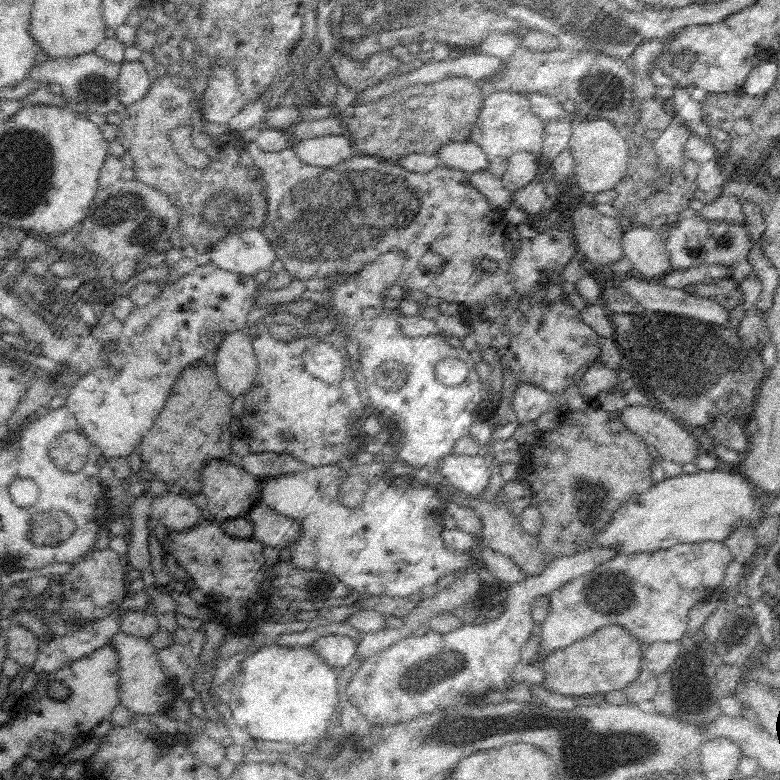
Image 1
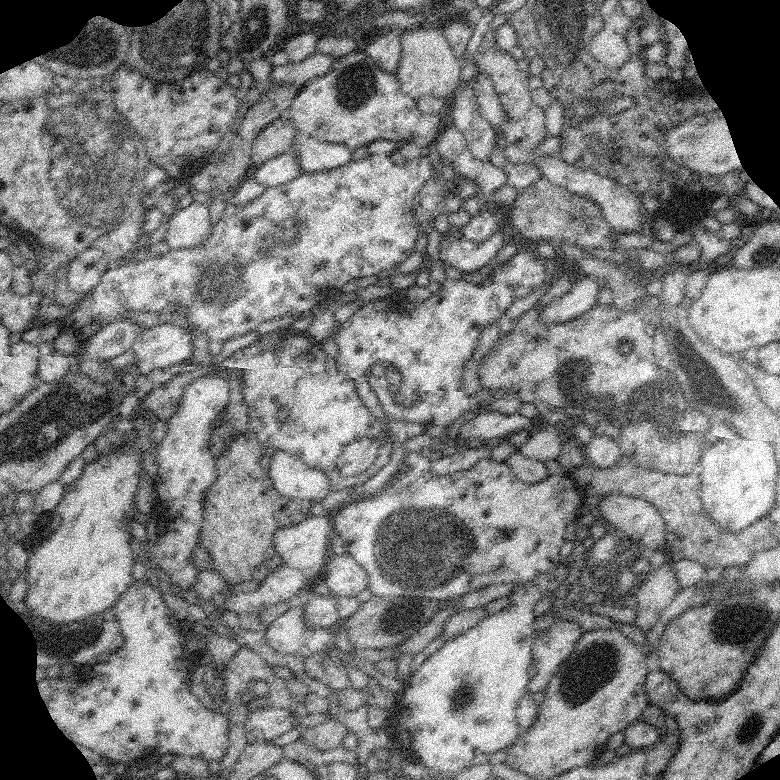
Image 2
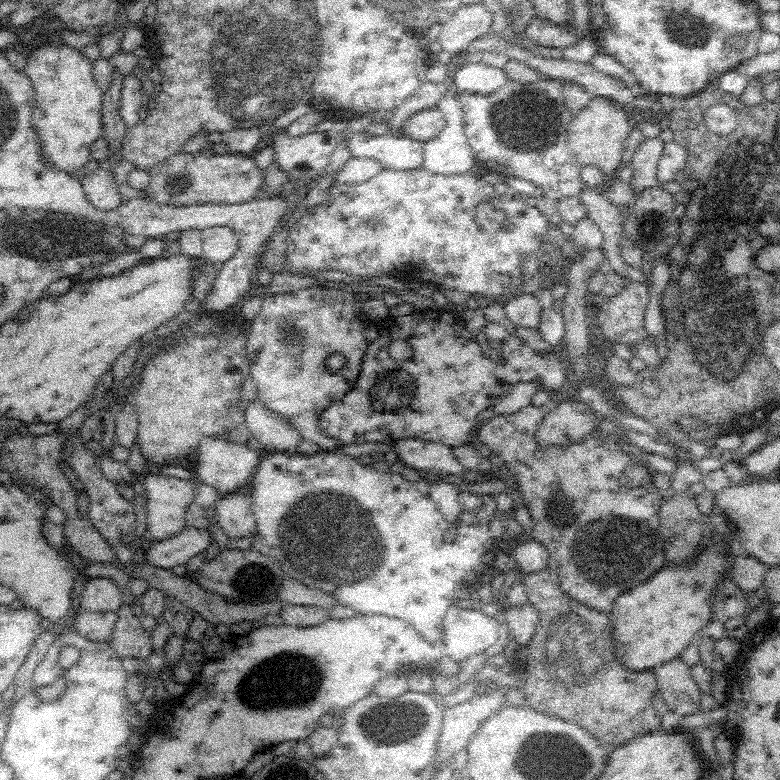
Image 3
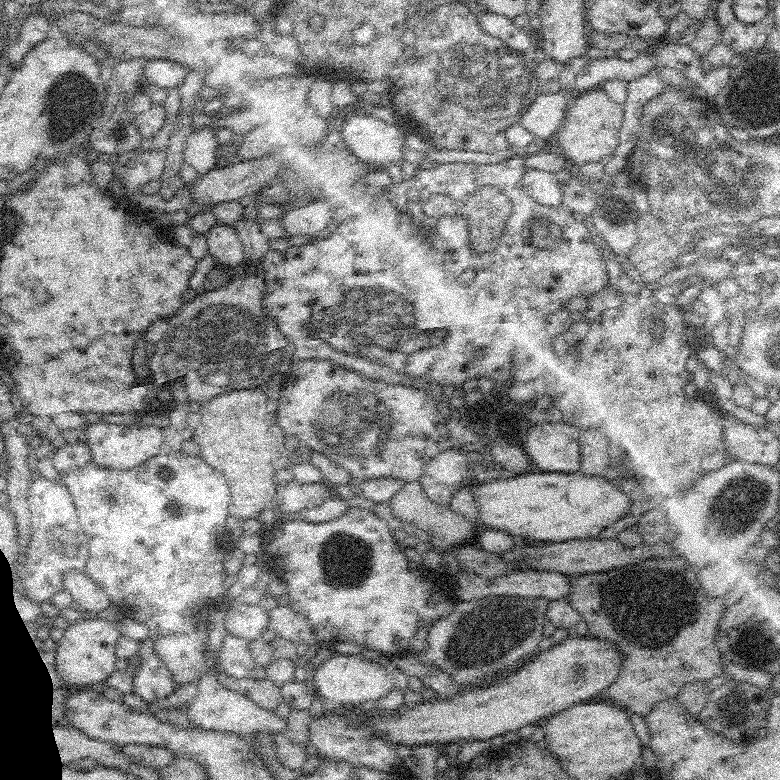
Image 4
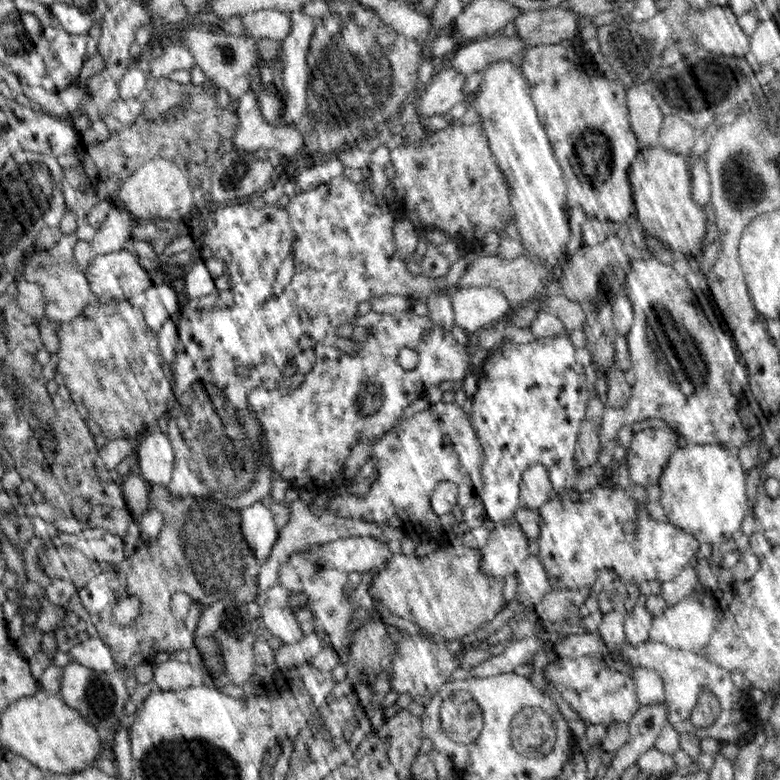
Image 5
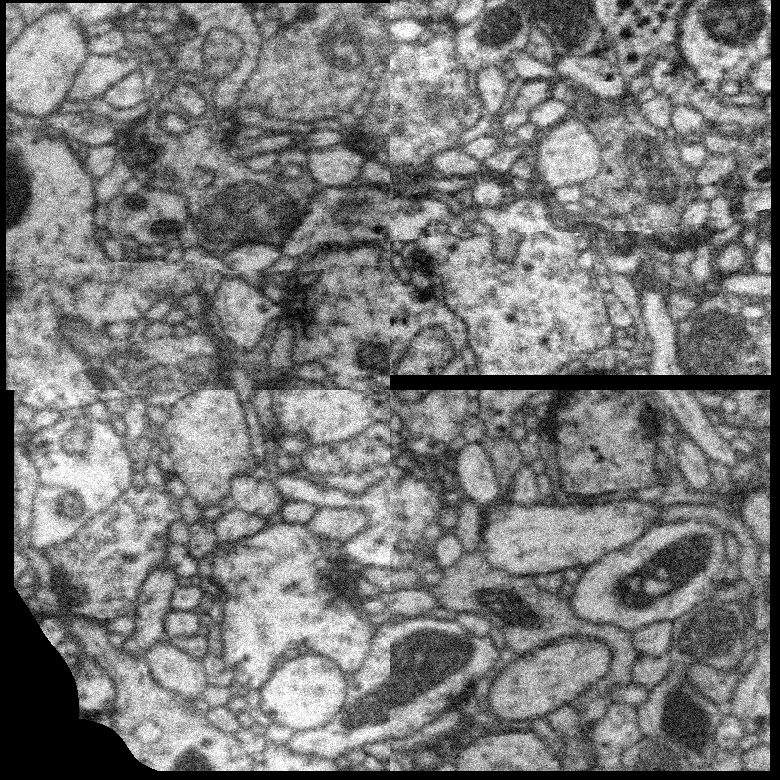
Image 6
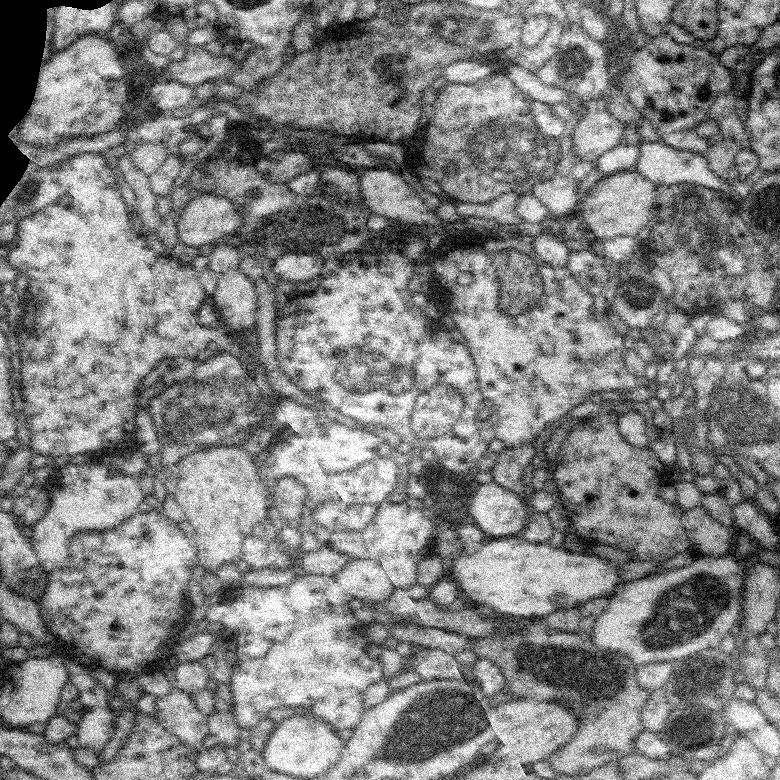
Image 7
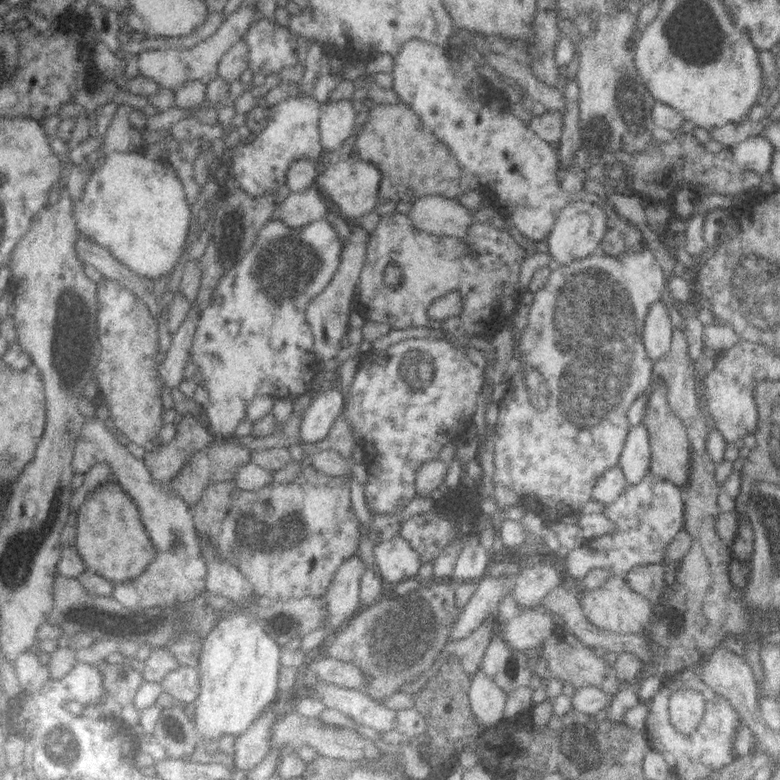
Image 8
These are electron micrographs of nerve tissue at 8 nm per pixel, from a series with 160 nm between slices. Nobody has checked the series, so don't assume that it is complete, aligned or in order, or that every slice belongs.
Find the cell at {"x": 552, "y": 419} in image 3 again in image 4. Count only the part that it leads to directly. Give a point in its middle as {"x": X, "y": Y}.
{"x": 749, "y": 444}

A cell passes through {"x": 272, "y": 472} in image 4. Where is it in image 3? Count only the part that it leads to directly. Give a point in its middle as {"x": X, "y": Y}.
{"x": 190, "y": 390}

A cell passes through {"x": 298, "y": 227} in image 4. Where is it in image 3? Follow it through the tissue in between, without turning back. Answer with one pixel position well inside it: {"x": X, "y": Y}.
{"x": 220, "y": 243}

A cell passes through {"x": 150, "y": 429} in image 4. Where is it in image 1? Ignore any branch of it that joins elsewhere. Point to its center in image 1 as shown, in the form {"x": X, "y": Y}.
{"x": 63, "y": 525}

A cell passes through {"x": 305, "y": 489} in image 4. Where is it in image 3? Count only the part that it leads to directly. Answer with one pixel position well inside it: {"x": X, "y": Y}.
{"x": 226, "y": 466}

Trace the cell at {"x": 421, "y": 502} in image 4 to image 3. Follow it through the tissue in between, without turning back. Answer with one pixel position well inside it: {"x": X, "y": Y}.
{"x": 235, "y": 514}

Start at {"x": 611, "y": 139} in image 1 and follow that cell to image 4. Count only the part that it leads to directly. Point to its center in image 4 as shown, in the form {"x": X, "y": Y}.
{"x": 592, "y": 130}

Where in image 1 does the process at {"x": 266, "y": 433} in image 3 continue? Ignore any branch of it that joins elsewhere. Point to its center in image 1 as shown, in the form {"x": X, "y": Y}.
{"x": 235, "y": 364}

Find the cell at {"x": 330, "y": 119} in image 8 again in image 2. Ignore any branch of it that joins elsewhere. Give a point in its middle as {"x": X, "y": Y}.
{"x": 281, "y": 584}

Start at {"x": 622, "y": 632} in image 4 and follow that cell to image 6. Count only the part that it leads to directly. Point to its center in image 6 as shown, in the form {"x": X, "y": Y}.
{"x": 530, "y": 619}

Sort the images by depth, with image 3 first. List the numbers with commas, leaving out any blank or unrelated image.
3, 2, 8, 1, 5, 6, 7, 4

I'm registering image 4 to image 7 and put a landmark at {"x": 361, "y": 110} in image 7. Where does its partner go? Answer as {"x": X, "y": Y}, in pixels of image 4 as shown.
{"x": 329, "y": 53}

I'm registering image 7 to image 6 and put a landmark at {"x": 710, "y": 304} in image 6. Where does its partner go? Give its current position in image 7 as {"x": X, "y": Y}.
{"x": 730, "y": 360}

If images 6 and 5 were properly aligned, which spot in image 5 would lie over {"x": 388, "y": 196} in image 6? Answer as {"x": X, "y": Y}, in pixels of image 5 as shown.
{"x": 193, "y": 390}

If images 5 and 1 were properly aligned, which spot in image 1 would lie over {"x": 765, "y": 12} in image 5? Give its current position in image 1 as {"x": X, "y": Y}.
{"x": 756, "y": 777}

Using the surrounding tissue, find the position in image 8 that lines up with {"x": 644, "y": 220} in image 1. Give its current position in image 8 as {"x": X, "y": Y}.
{"x": 534, "y": 641}

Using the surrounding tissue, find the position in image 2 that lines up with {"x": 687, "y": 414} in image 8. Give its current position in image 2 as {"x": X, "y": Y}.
{"x": 235, "y": 144}

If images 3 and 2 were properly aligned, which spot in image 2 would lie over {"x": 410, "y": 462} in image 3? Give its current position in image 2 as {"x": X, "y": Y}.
{"x": 458, "y": 443}

